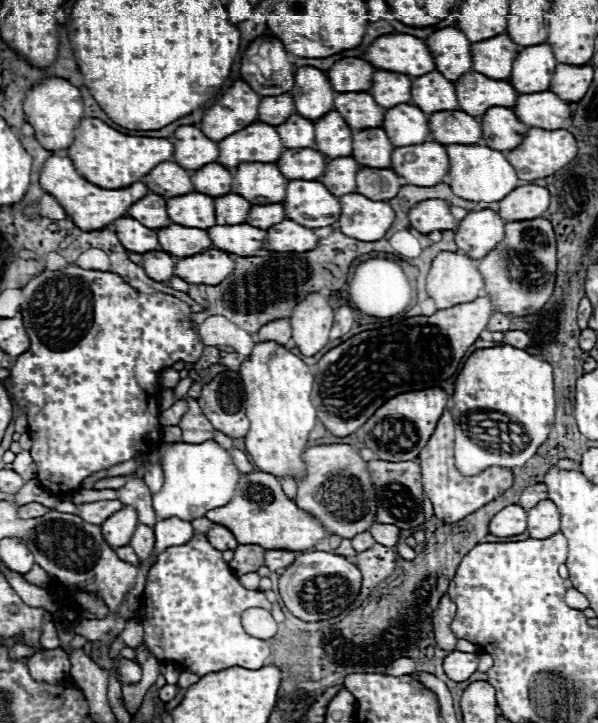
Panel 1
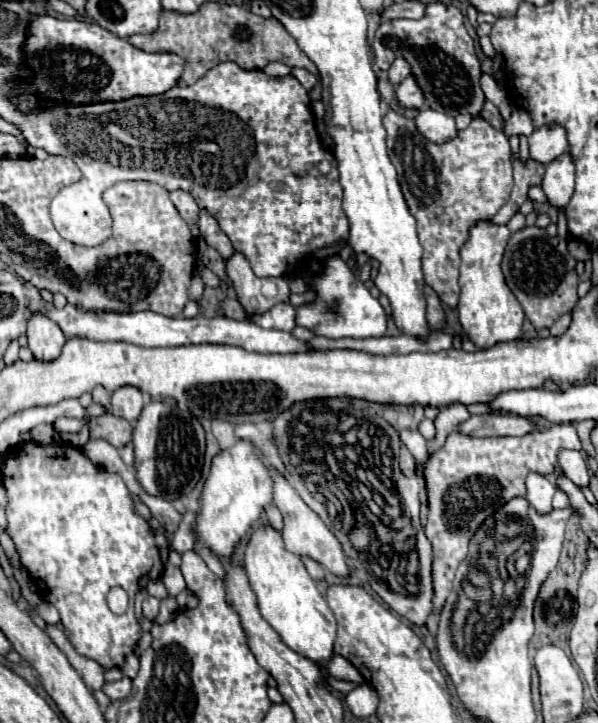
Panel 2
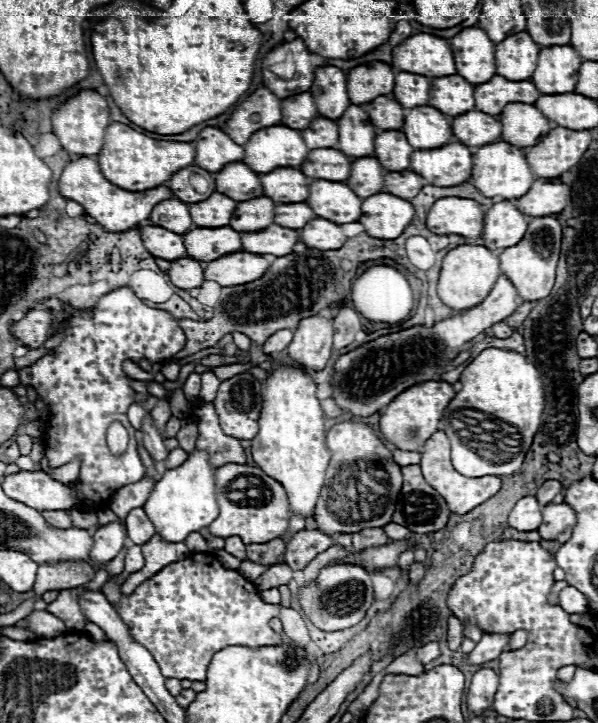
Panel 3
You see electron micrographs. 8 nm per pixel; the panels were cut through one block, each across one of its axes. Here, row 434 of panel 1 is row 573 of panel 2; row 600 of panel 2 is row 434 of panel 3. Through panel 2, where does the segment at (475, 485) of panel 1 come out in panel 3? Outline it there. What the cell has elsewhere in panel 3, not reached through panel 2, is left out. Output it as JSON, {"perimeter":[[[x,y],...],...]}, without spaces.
{"perimeter":[[[436,432],[424,446],[424,452],[422,452],[422,474],[426,478],[426,482],[436,488],[448,502],[450,510],[456,512],[456,514],[466,514],[470,512],[472,508],[484,504],[484,500],[492,498],[498,490],[500,490],[500,484],[502,480],[498,476],[482,476],[482,478],[468,478],[468,476],[460,476],[452,464],[450,464],[450,442],[448,442],[448,436],[444,432]]]}

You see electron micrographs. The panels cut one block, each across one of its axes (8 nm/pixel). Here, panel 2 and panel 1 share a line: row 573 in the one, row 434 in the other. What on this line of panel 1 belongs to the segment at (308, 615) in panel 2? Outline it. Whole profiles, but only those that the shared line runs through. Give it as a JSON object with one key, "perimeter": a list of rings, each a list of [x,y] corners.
{"perimeter":[[[256,342],[252,354],[240,366],[240,376],[246,392],[246,416],[250,418],[250,430],[246,434],[246,450],[252,456],[254,464],[262,472],[274,476],[290,476],[290,478],[304,476],[304,462],[300,460],[300,456],[306,450],[308,432],[316,424],[316,408],[310,402],[310,392],[314,384],[314,376],[310,368],[296,354],[286,350],[282,344]]]}

